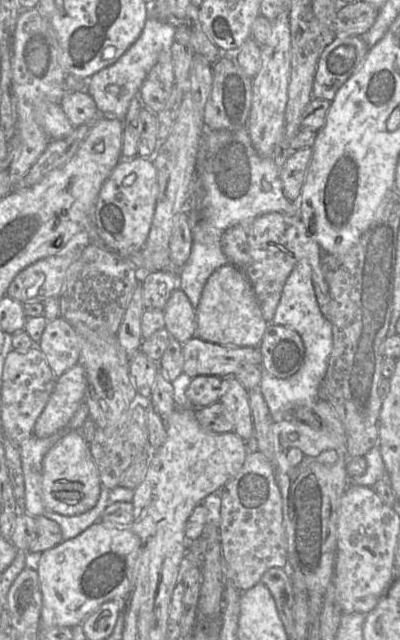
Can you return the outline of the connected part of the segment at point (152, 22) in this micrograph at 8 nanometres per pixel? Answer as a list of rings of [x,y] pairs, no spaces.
[[[148,17],[138,39],[112,65],[103,68],[87,80],[87,93],[94,99],[98,111],[105,118],[123,121],[131,100],[138,96],[146,76],[158,62],[161,54],[171,51],[178,24],[159,21]]]

